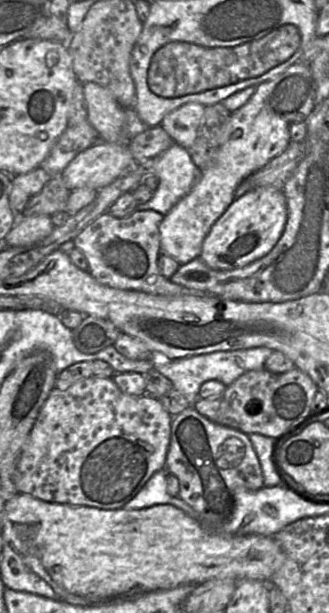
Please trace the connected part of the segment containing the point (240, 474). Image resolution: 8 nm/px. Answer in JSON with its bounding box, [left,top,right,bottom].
[165,406,265,525]

